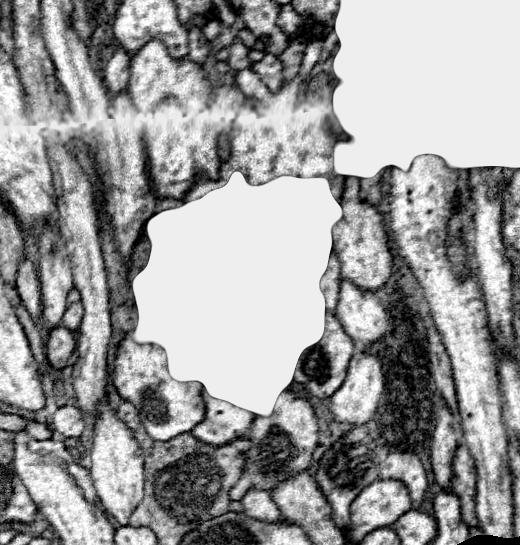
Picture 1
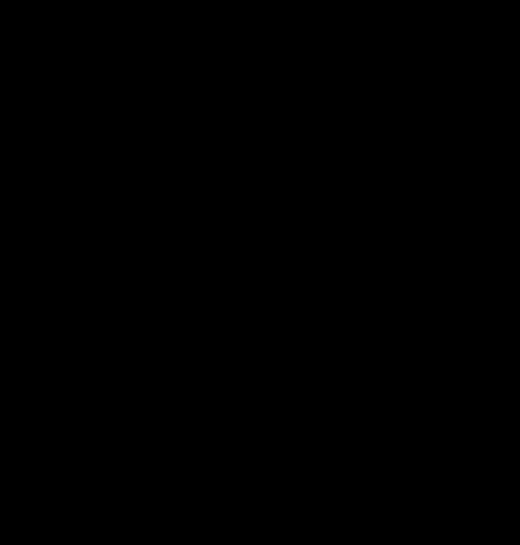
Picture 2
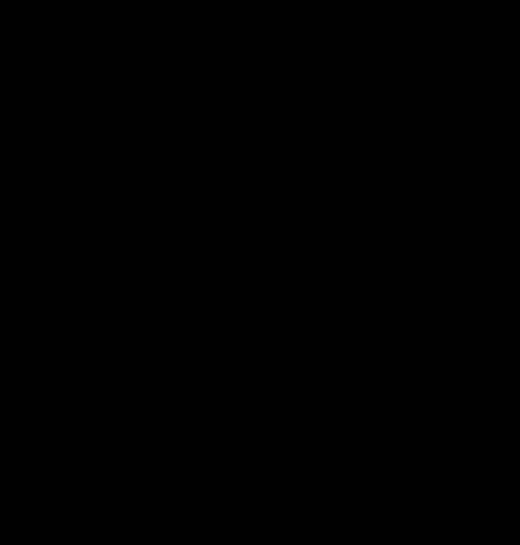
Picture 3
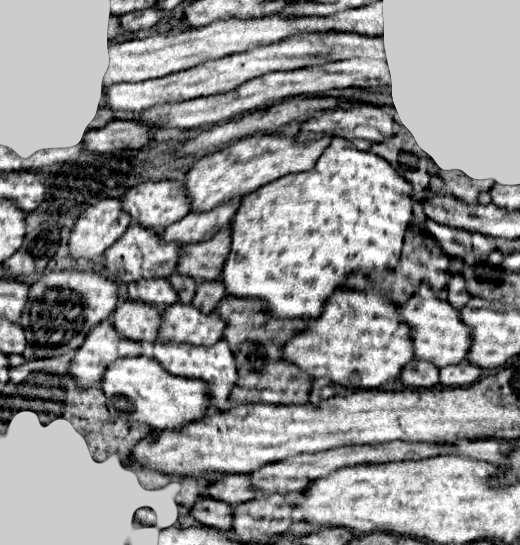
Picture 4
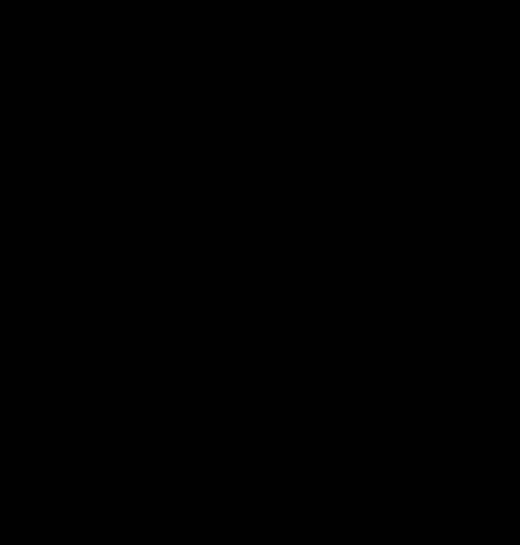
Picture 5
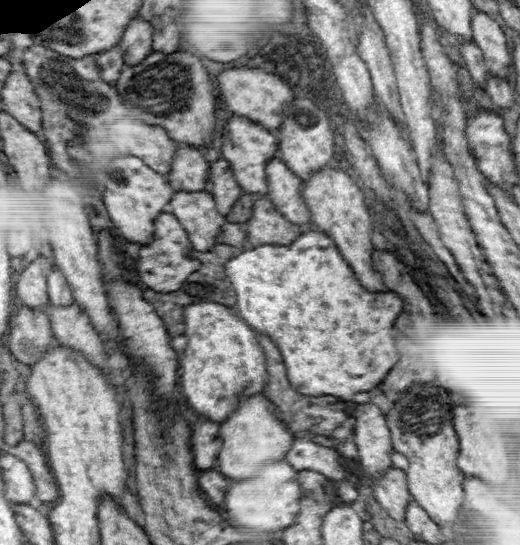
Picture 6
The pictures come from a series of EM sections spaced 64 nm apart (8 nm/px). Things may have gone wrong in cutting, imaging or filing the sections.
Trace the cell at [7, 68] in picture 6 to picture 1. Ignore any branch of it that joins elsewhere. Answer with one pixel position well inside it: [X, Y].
[144, 539]

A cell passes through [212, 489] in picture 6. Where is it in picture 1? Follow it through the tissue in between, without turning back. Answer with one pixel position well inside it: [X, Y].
[116, 76]

